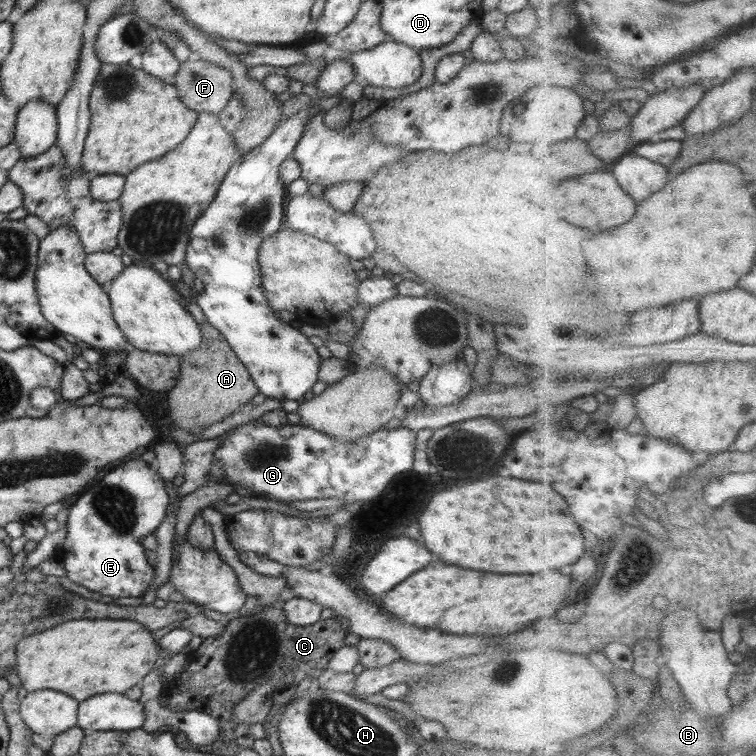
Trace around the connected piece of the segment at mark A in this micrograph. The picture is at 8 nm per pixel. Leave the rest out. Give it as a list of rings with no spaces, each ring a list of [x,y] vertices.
[[[208,322],[200,323],[200,330],[203,336],[202,344],[181,357],[182,365],[179,370],[178,382],[165,392],[168,408],[166,408],[164,422],[176,430],[184,430],[188,433],[198,433],[210,425],[224,421],[226,417],[240,411],[245,404],[251,402],[259,394],[258,387],[252,380],[248,369],[230,348],[226,338]]]

